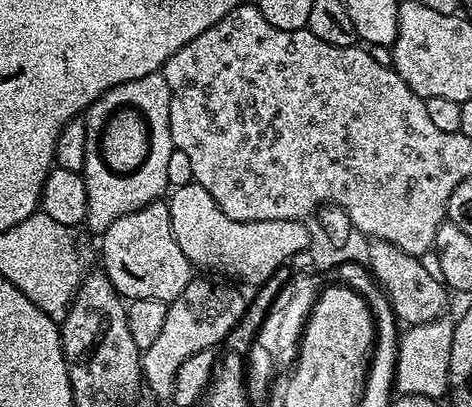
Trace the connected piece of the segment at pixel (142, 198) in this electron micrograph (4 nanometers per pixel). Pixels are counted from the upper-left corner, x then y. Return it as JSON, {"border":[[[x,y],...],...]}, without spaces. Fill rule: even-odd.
{"border":[[[163,73],[138,77],[138,81],[126,81],[95,99],[88,106],[83,120],[88,142],[82,172],[88,198],[88,208],[83,222],[90,230],[103,233],[107,227],[114,225],[118,217],[141,211],[143,207],[149,207],[151,203],[163,200],[169,190],[168,170],[172,167],[172,155],[174,156],[170,137],[170,85],[166,85],[166,77]],[[124,108],[139,111],[145,119],[151,122],[152,130],[155,132],[154,141],[149,142],[147,164],[142,165],[142,169],[134,169],[134,173],[129,175],[119,175],[118,172],[110,170],[105,165],[100,152],[100,135],[104,132],[108,119],[113,113]]]}

